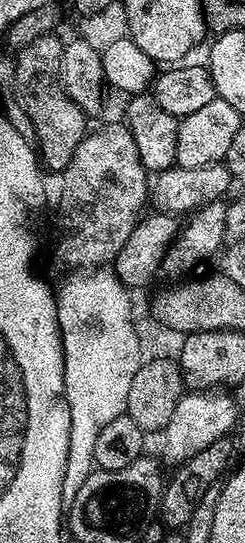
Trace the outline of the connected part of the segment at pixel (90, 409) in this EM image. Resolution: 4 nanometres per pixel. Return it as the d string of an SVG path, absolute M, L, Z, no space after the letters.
M97 266L92 270L77 270L73 277L62 286L57 296L57 321L61 327L61 348L65 352L65 401L71 414L71 438L67 466L63 474L62 501L72 502L77 491L87 482L94 472L93 455L95 454L95 438L99 438L99 430L107 426L107 422L115 422L115 418L126 415L125 403L127 390L131 390L131 382L141 369L141 340L137 337L137 328L133 325L133 300L130 289L126 288L117 273L109 266Z

